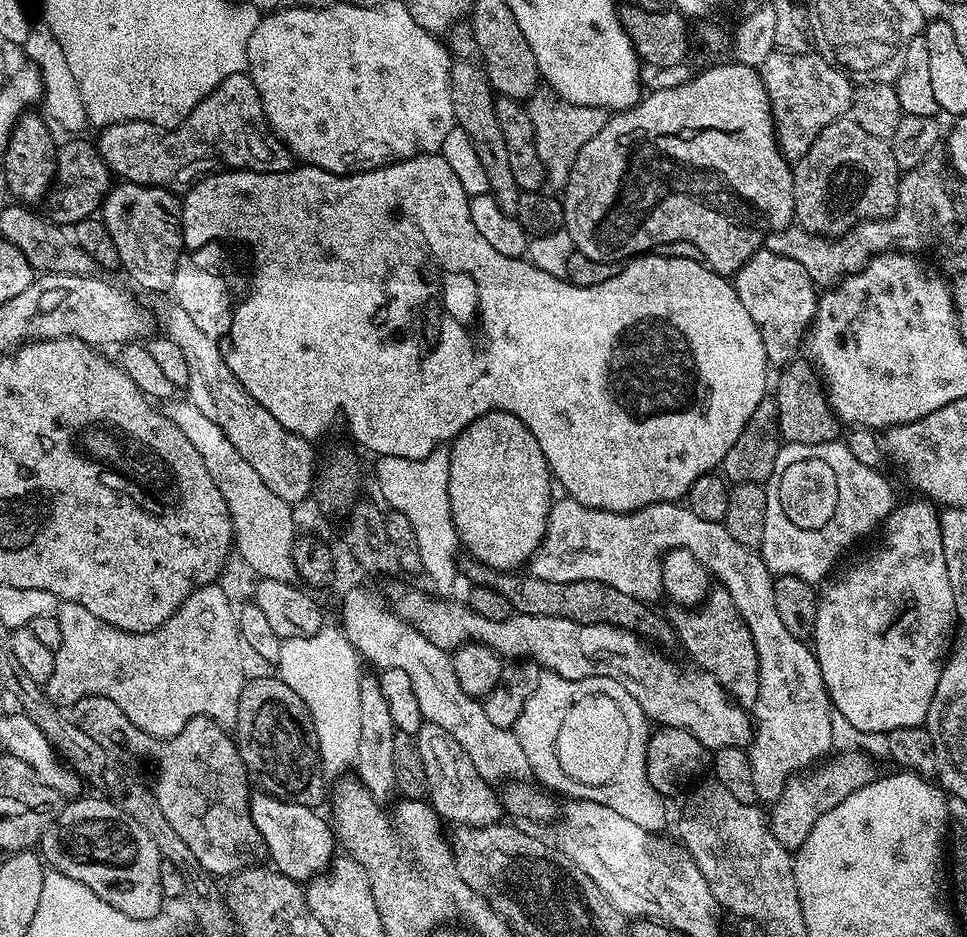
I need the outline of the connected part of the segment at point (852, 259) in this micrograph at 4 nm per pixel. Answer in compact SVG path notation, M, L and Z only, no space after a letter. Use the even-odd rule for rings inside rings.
M865 220L863 224L855 224L850 231L835 238L815 236L799 226L789 226L770 233L764 239L763 247L768 248L774 254L782 254L782 258L794 258L806 274L818 286L831 286L840 283L845 276L851 276L853 272L859 272L865 264L881 252L893 251L891 246L886 246L884 238L884 226L880 226L880 220Z

